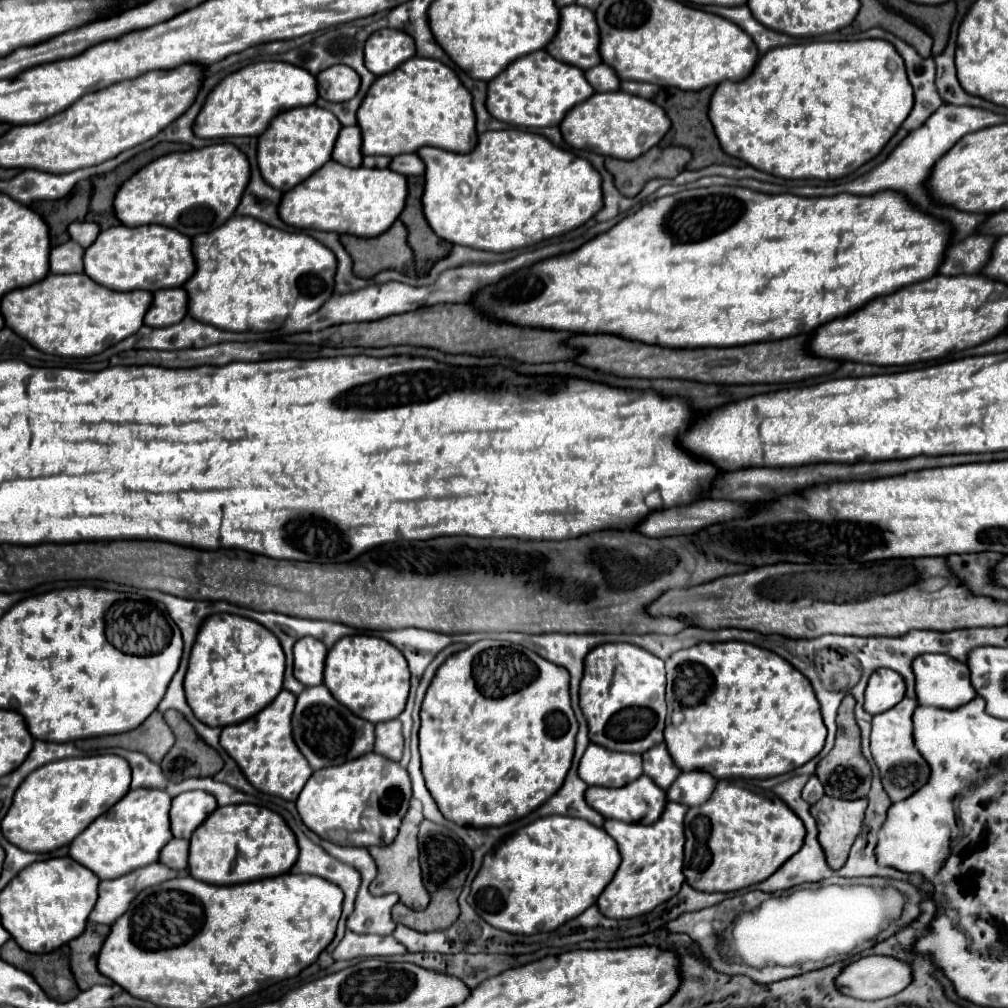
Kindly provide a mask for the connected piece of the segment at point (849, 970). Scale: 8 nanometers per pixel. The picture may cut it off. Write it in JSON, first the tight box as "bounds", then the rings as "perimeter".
{"bounds":[836,957,912,999],"perimeter":[[[860,957],[836,977],[836,989],[854,999],[884,999],[900,993],[912,981],[912,969],[894,957]]]}

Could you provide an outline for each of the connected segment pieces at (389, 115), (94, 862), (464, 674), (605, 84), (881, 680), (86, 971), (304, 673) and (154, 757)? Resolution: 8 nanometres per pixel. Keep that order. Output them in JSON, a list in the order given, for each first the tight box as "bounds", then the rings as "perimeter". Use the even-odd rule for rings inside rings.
[{"bounds":[356,57,478,157],"perimeter":[[[412,57],[392,73],[376,77],[356,111],[356,119],[362,131],[362,155],[396,157],[412,153],[420,145],[468,153],[478,141],[472,95],[450,67],[422,57]]]},{"bounds":[70,789,172,881],"perimeter":[[[160,789],[128,791],[108,813],[100,815],[70,845],[70,857],[90,869],[100,881],[116,879],[132,869],[158,861],[160,849],[172,839],[170,833],[170,797]]]},{"bounds":[420,641,578,827],"perimeter":[[[478,641],[440,665],[422,701],[420,755],[428,791],[448,821],[502,827],[532,813],[562,787],[578,733],[568,683],[570,677],[564,667],[508,641]]]},{"bounds":[584,63,620,93],"perimeter":[[[604,63],[588,69],[584,75],[586,75],[588,83],[590,83],[596,91],[600,91],[600,93],[602,93],[602,91],[616,91],[616,89],[620,89],[620,79],[618,79],[616,73],[612,73],[612,69],[608,69],[608,65],[604,65]]]},{"bounds":[864,669,906,715],"perimeter":[[[878,669],[868,679],[864,709],[870,715],[878,715],[898,705],[900,699],[904,699],[904,693],[906,693],[906,683],[900,677],[900,673],[892,669]]]},{"bounds":[70,921,112,991],"perimeter":[[[90,921],[86,925],[84,933],[80,937],[76,937],[74,941],[70,941],[70,951],[72,951],[70,967],[72,967],[78,987],[82,991],[90,989],[92,985],[110,985],[112,983],[110,979],[100,975],[96,969],[96,957],[98,957],[98,951],[108,933],[110,933],[108,925]]]},{"bounds":[294,637,328,687],"perimeter":[[[302,637],[294,645],[294,677],[310,687],[324,681],[324,661],[328,649],[314,637]]]},{"bounds":[98,711,174,763],"perimeter":[[[160,711],[152,713],[144,725],[124,733],[124,735],[110,735],[98,739],[98,749],[102,747],[124,747],[132,751],[140,751],[150,757],[150,761],[160,763],[164,759],[164,753],[170,751],[174,745],[174,733],[172,729],[164,723],[164,717]]]}]

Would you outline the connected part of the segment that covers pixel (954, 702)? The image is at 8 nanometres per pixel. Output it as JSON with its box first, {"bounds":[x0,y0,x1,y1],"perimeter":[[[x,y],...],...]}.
{"bounds":[912,653,976,709],"perimeter":[[[926,653],[916,657],[912,663],[914,675],[916,675],[916,695],[920,705],[930,705],[930,707],[940,707],[940,709],[954,709],[960,707],[976,697],[976,691],[970,683],[970,669],[966,663],[956,661],[954,657],[948,655],[936,655],[936,653]]]}

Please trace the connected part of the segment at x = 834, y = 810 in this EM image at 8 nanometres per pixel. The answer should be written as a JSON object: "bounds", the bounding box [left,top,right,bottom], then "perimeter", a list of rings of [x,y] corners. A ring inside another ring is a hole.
{"bounds":[810,795,866,869],"perimeter":[[[824,795],[810,807],[810,815],[818,823],[818,841],[830,869],[840,869],[846,863],[848,851],[862,829],[866,805],[866,799],[842,801]]]}

